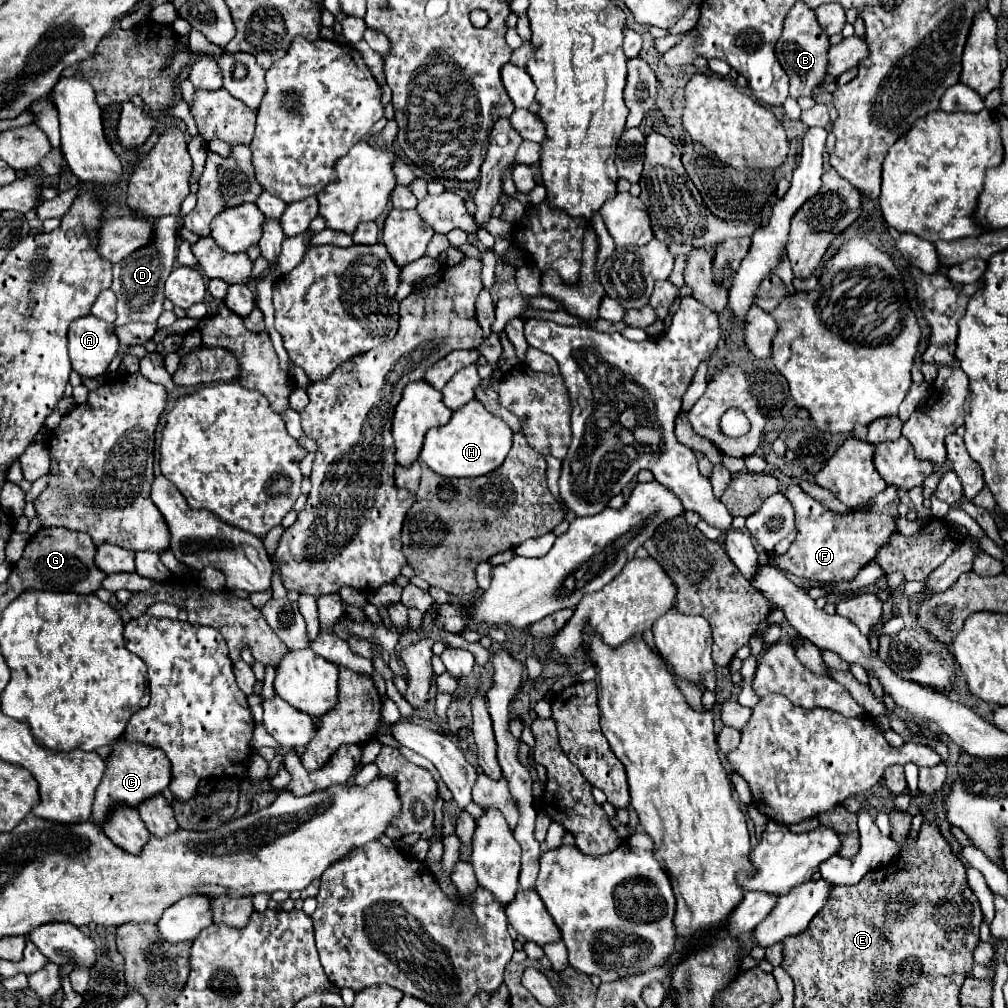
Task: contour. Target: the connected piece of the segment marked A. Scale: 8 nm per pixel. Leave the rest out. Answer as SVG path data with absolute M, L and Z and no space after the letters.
M88 315L70 323L68 351L76 373L82 377L100 377L116 357L118 337L112 325Z

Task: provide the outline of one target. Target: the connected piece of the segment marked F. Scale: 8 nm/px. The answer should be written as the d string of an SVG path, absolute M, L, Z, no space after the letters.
M790 485L786 497L794 505L796 511L796 529L798 535L792 541L790 549L784 555L774 557L774 563L788 573L810 579L810 581L850 581L856 573L876 557L876 549L888 541L888 533L896 529L894 517L898 515L896 487L886 487L878 497L874 497L874 507L868 511L850 511L850 513L834 513L806 495L798 485Z

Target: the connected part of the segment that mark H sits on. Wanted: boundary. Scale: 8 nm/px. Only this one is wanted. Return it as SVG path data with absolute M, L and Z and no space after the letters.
M470 401L454 411L444 427L426 433L420 459L442 477L478 477L498 469L512 447L513 432L500 417L488 413L480 401Z

